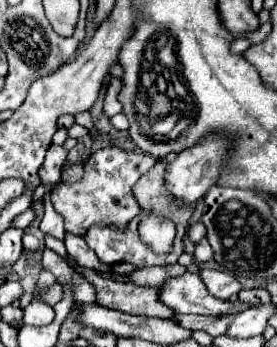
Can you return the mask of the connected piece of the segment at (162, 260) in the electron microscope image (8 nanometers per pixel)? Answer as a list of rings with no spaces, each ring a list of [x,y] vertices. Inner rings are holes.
[[[193,207],[187,209],[185,213],[183,213],[181,209],[169,209],[169,211],[173,211],[173,219],[171,219],[171,221],[175,223],[175,229],[177,229],[177,235],[175,235],[175,241],[173,241],[173,251],[171,251],[169,255],[155,255],[147,245],[141,243],[139,231],[137,231],[137,229],[139,229],[139,221],[141,221],[139,215],[129,223],[129,229],[127,229],[127,231],[117,231],[117,229],[113,229],[113,227],[99,227],[99,225],[95,225],[95,227],[91,227],[91,229],[87,231],[85,241],[87,241],[87,245],[97,253],[97,257],[99,257],[103,263],[107,263],[107,265],[115,265],[115,263],[121,263],[121,261],[133,263],[133,265],[137,265],[137,267],[173,265],[173,263],[177,263],[179,255],[183,253],[183,235],[187,233],[187,221],[189,221],[189,217],[191,217],[191,213],[193,213]]]

